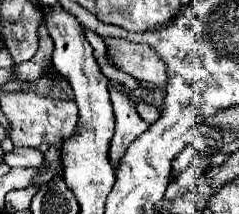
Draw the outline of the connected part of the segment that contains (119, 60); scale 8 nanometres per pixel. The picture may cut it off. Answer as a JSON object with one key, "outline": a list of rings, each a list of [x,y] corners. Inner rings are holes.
{"outline":[[[103,38],[107,50],[111,52],[113,64],[137,78],[139,82],[153,84],[153,86],[165,86],[167,74],[165,74],[165,62],[151,50],[147,44],[135,44],[129,40],[119,38]]]}

